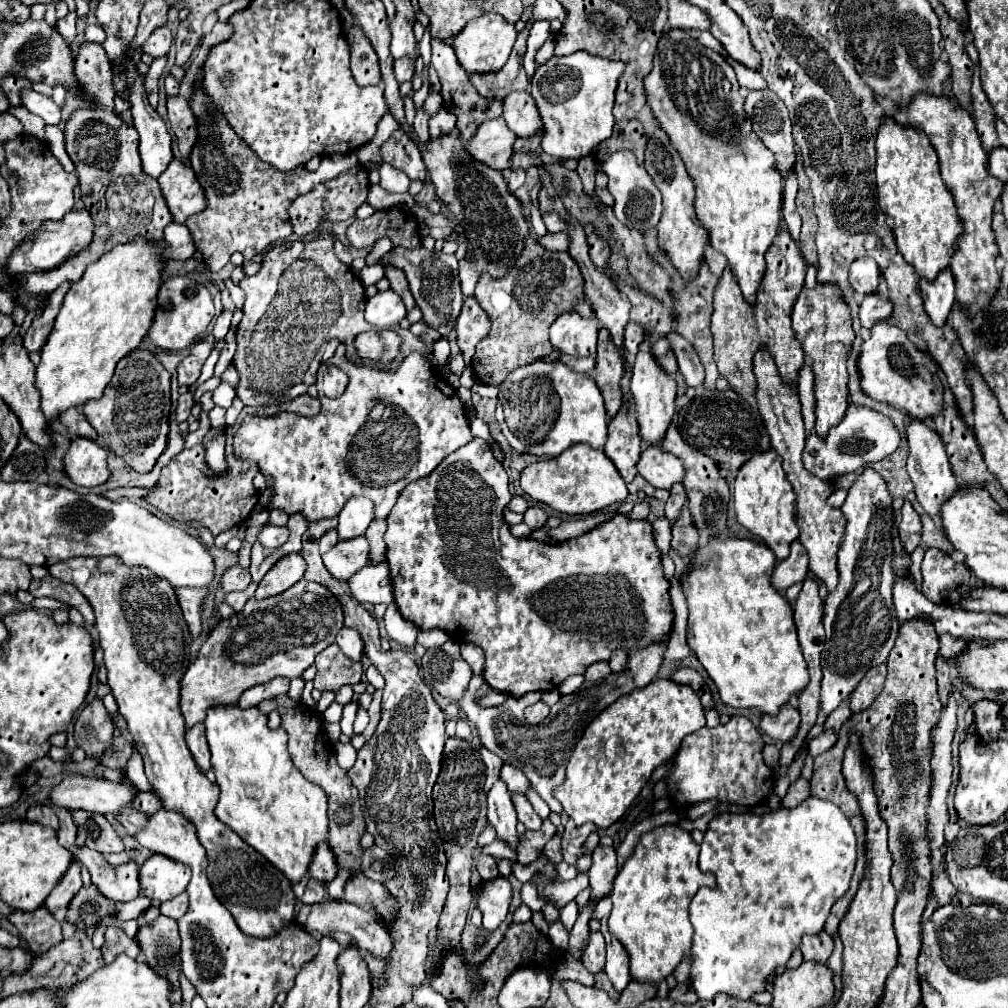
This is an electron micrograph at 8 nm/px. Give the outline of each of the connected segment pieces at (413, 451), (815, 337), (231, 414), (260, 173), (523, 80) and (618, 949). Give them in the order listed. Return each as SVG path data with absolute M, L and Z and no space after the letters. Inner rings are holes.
M341 344L335 356L321 364L321 370L317 374L319 392L321 392L323 368L327 366L337 366L349 376L349 384L343 396L329 400L321 394L319 396L321 412L313 418L291 412L283 412L271 418L255 418L255 416L245 418L245 422L235 432L235 440L233 440L235 456L255 460L261 472L273 474L275 498L269 510L281 508L287 514L301 512L309 522L313 522L319 518L337 516L343 504L351 496L365 496L374 504L375 519L386 519L393 504L397 502L401 490L409 482L415 482L431 474L443 458L447 458L451 452L473 440L469 430L469 420L465 418L465 406L459 402L457 392L441 376L435 374L431 362L425 358L423 352L413 352L405 356L405 360L397 368L377 370L377 368L353 364L349 358L345 358L345 346ZM377 402L385 404L387 412L395 412L395 422L367 422L369 412Z
M817 284L815 290L803 288L799 294L795 306L793 306L793 330L797 334L797 340L803 344L805 356L809 358L813 372L815 372L815 416L817 416L817 434L827 436L827 430L841 422L845 416L845 410L849 406L849 392L847 392L847 354L851 350L851 344L855 340L853 328L851 328L851 314L849 306L843 302L841 292L837 286L831 284Z
M237 397L233 400L233 404L226 410L226 427L230 427L235 424L237 417L239 416L244 404Z
M201 80L195 82L189 106L197 118L197 142L193 144L189 162L205 190L209 206L205 212L191 216L185 224L193 234L195 248L203 254L203 262L211 272L219 272L229 262L233 252L253 258L269 244L289 238L293 234L287 216L289 204L297 196L313 190L317 184L359 164L357 154L349 152L323 156L321 166L315 172L309 172L305 166L291 172L279 172L277 168L261 162L245 140L235 134L229 122L225 122L221 108L209 98L209 94L205 94Z
M525 28L517 34L513 52L501 70L489 72L489 74L471 74L471 82L481 96L503 100L505 94L509 94L513 90L525 90L529 86L525 70L523 70L527 36L529 36L529 28Z
M601 920L601 934L607 940L607 962L605 962L605 974L609 976L611 984L615 986L615 990L623 990L629 982L631 982L631 974L629 974L629 954L625 954L625 948L621 946L621 942L617 942L617 938L613 938L613 934L609 934L607 928L607 920Z

